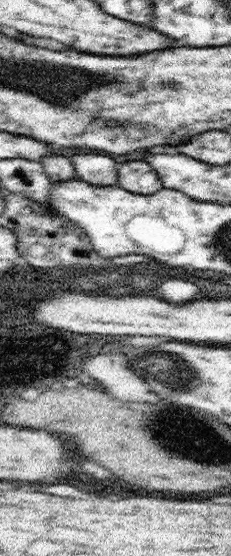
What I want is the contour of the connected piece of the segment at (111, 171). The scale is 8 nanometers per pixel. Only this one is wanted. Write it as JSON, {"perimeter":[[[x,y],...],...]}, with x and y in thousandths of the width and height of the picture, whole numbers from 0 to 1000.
{"perimeter":[[[325,277],[307,284],[329,318],[420,335],[506,331],[511,295],[481,279]]]}

